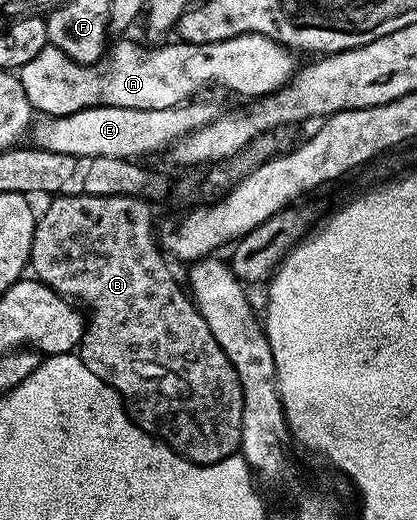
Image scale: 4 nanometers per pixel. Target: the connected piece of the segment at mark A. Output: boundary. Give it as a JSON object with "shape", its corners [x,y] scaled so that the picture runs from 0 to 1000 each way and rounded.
{"shape":[[[583,63],[523,83],[415,79],[415,87],[355,90],[365,94],[343,94],[317,79],[288,79],[266,88],[247,115],[223,125],[189,125],[129,88],[108,85],[86,112],[43,135],[43,146],[89,219],[156,225],[218,202],[388,213],[463,192],[506,163],[530,163],[592,190],[621,190],[691,162],[715,131],[715,119],[700,112],[703,96],[616,63]]]}

